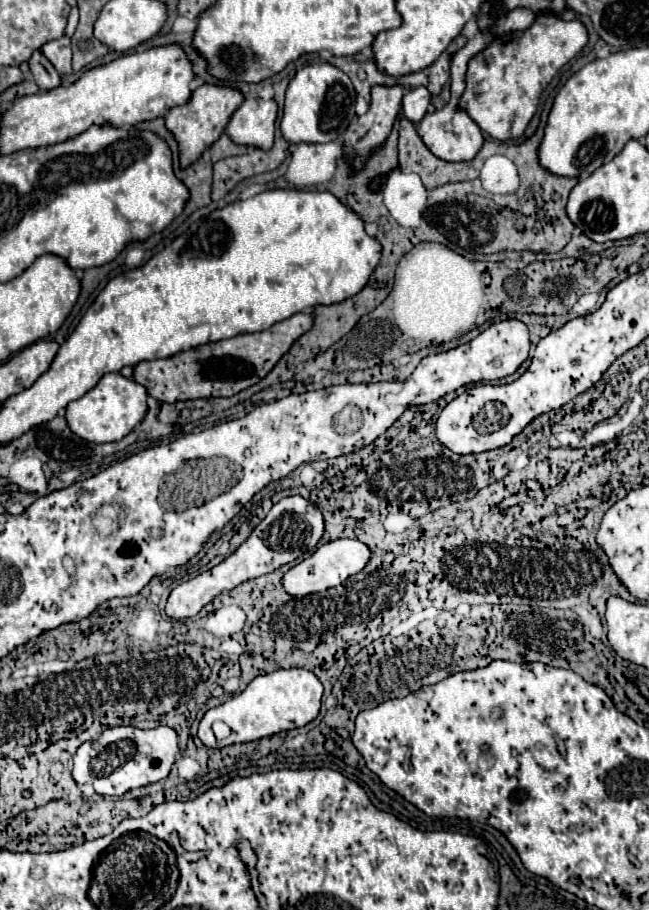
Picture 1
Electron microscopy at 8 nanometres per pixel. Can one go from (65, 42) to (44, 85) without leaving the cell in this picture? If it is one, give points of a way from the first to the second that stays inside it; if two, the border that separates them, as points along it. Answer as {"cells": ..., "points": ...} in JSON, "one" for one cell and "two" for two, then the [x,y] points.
{"cells":"two","points":[[41,50],[41,53],[51,61],[55,69],[62,76]]}

